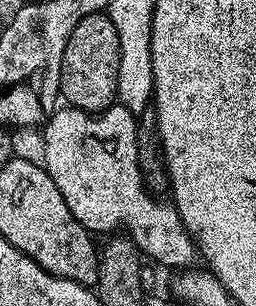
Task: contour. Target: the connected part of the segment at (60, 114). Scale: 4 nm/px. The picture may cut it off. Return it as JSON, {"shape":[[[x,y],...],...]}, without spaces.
{"shape":[[[121,103],[109,105],[104,112],[83,112],[70,106],[56,107],[46,124],[42,125],[43,157],[41,163],[49,178],[57,182],[69,214],[81,222],[81,226],[92,234],[107,232],[115,234],[122,230],[139,248],[144,257],[164,264],[170,270],[186,270],[196,263],[195,240],[185,230],[174,203],[158,200],[143,189],[143,172],[139,169],[139,125],[137,117]]]}

